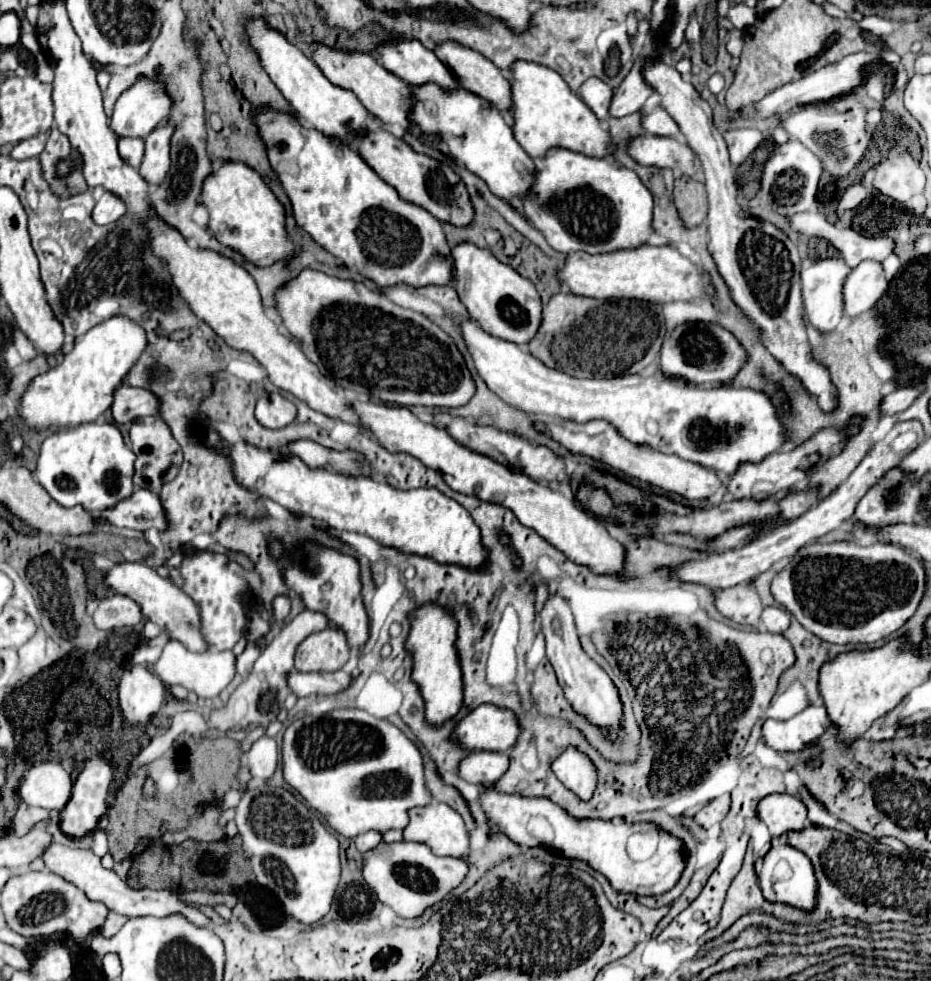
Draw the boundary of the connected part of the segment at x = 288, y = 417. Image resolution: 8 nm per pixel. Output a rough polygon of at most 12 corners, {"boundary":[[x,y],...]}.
{"boundary":[[277,392],[263,394],[255,418],[265,428],[295,420],[295,404]]}

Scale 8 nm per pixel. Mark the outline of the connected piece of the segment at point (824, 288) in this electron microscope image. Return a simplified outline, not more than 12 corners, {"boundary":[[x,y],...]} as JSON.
{"boundary":[[823,258],[801,270],[805,322],[819,332],[843,316],[851,268]]}

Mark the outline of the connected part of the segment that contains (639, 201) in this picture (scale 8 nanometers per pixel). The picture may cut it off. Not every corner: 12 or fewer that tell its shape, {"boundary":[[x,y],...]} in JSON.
{"boundary":[[553,148],[521,202],[563,254],[647,244],[653,196],[609,158]]}

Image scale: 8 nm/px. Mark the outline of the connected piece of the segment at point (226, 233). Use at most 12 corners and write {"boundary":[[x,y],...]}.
{"boundary":[[241,162],[201,194],[209,230],[255,266],[287,262],[285,208]]}

